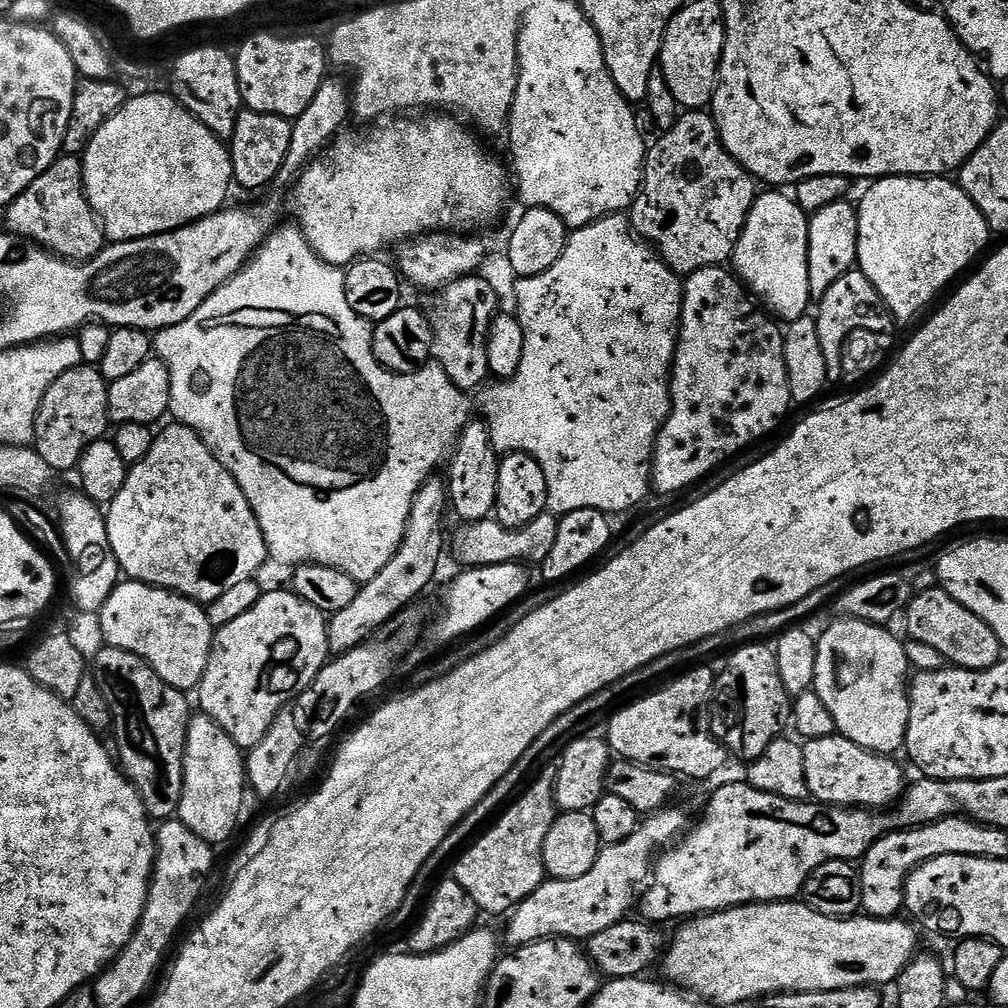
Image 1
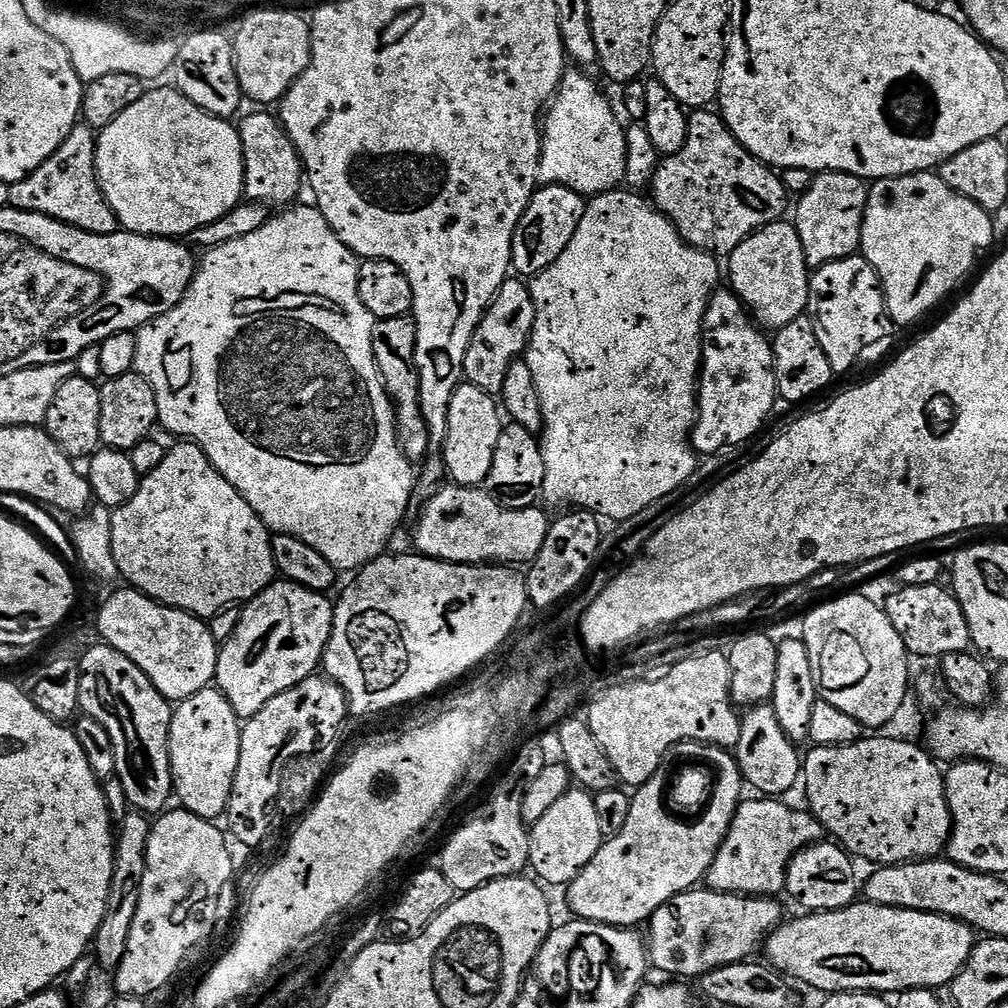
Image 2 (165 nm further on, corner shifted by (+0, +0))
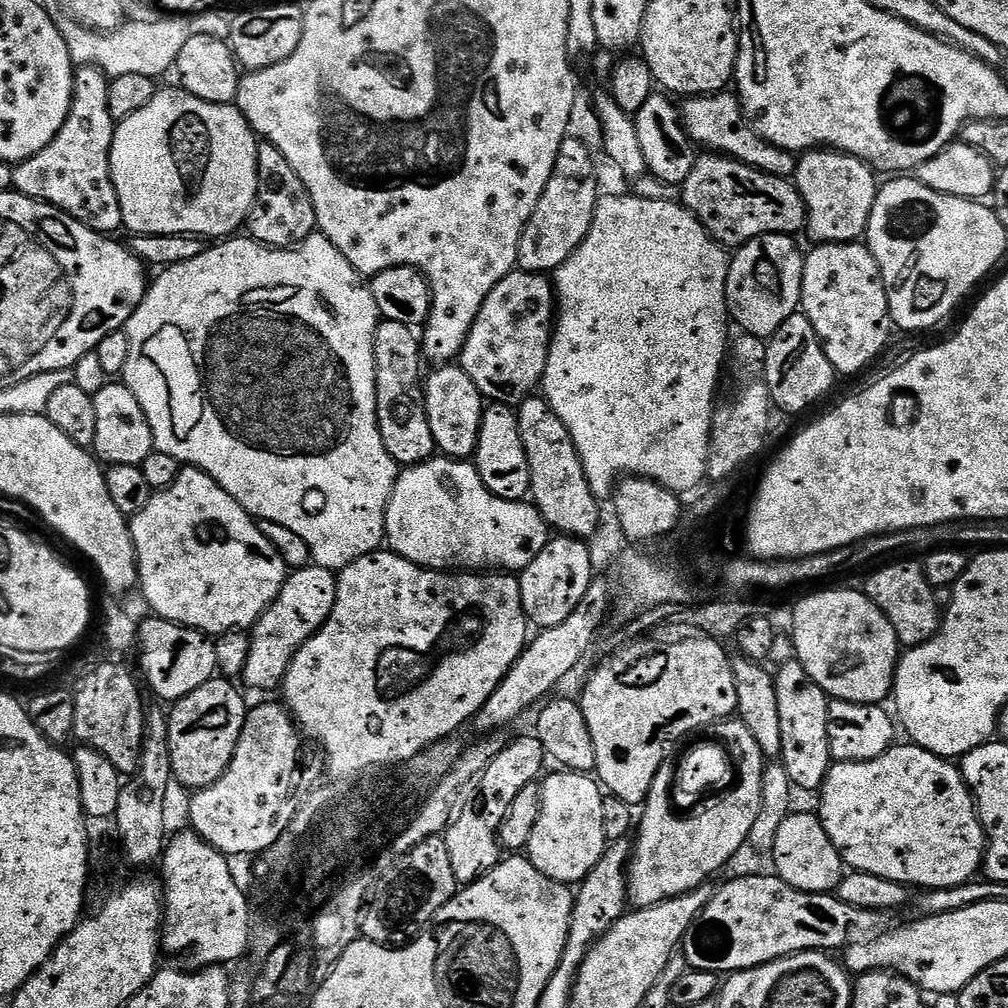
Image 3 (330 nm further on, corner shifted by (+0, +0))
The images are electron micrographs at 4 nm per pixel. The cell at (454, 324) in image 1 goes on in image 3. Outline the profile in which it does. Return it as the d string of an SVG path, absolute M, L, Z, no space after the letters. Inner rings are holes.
M512 271L509 276L502 278L494 290L482 302L482 310L478 310L478 318L474 318L474 326L466 338L464 348L458 357L459 367L478 386L485 401L519 406L541 387L548 348L552 345L554 331L554 284L547 275L539 272Z

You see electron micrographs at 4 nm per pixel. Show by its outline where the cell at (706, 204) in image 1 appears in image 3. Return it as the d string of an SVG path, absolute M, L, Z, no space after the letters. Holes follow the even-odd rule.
M697 155L690 178L682 186L682 203L704 224L717 244L736 250L762 235L803 233L808 210L791 179L783 180L746 166L730 156Z

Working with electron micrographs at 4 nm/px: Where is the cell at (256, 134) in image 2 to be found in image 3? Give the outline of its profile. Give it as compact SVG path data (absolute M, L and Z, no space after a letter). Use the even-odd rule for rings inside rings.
M267 142L257 143L256 165L258 190L248 211L247 235L270 248L295 248L317 231L314 202L310 202L310 194L306 186L302 186L302 178L294 174L294 166L286 162L286 154L282 154L278 146Z

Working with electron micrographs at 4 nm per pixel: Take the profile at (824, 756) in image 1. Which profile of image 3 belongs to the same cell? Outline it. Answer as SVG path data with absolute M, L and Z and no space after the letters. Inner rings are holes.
M911 742L903 743L897 743L895 746L888 748L878 758L874 758L870 762L833 763L832 767L828 769L824 785L818 793L818 799L820 799L818 815L822 826L826 830L826 834L830 834L830 842L834 842L838 854L844 859L845 865L849 869L874 874L878 878L886 878L890 882L898 882L916 890L953 888L969 883L975 877L972 875L981 871L986 851L984 828L980 825L980 815L976 813L976 801L972 798L972 791L968 789L964 775L960 773L959 767L955 763L949 762L945 757L930 754L926 749L919 748L918 745Z

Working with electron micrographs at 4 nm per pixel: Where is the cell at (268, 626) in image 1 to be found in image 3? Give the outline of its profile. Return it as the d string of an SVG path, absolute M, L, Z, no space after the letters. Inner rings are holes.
M314 562L309 564L307 568L295 569L289 575L278 594L278 598L274 598L274 602L259 616L250 629L252 638L250 642L250 658L246 658L246 670L242 677L243 683L248 683L252 688L279 689L281 687L284 675L294 658L294 654L298 654L300 647L330 618L336 601L337 579L337 573L333 569L323 568Z

